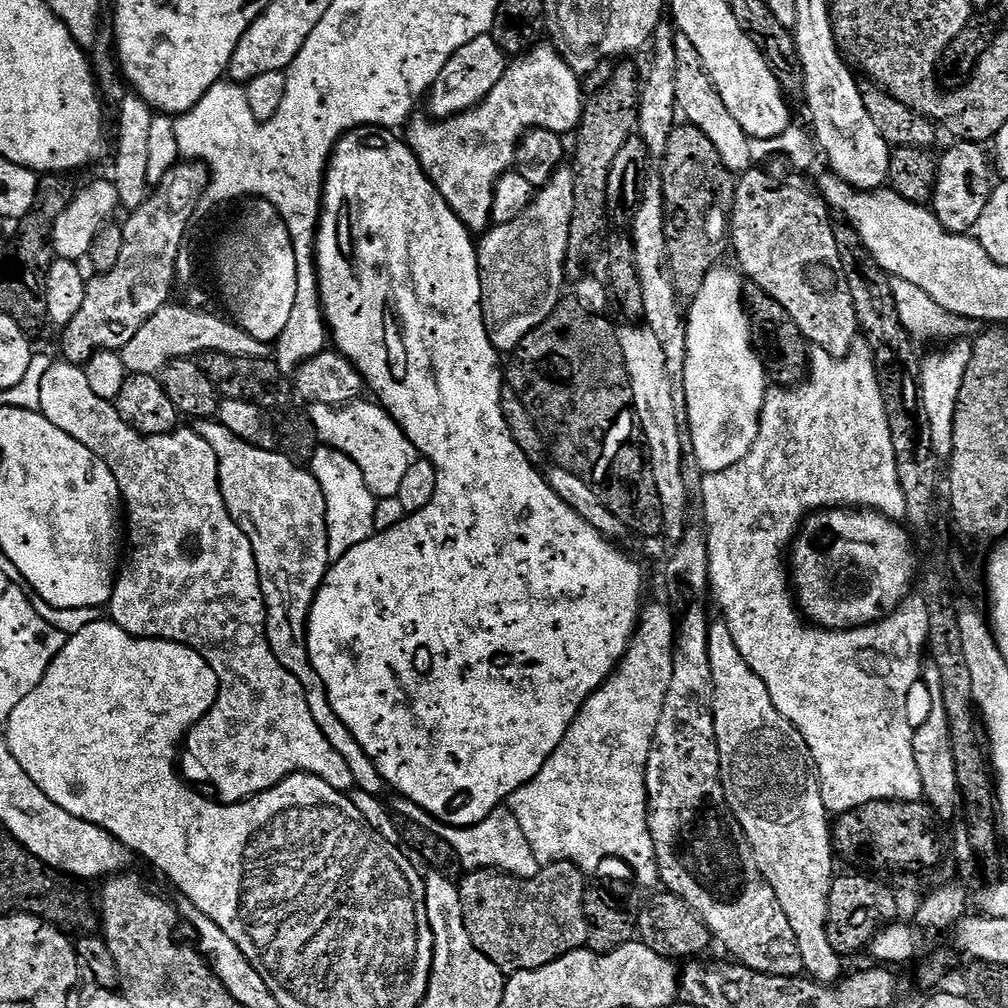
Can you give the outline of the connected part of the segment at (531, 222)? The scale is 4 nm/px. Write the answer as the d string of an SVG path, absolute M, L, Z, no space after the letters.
M571 167L557 168L518 218L489 227L479 241L480 305L486 334L497 353L515 352L522 338L542 326L542 322L546 322L560 304L560 291L566 283L567 244L570 242L570 222L575 206L573 187Z

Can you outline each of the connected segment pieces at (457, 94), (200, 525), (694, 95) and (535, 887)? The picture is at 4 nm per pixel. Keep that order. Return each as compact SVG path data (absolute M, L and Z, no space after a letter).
M490 34L482 35L476 38L473 42L468 42L465 46L460 47L454 55L451 56L449 62L443 68L438 78L429 88L426 98L428 100L427 111L433 119L448 119L460 112L465 112L466 109L474 108L484 100L486 94L490 92L498 84L507 68L506 54L498 46L495 39Z
M67 362L52 363L50 370L46 371L45 377L42 378L40 411L44 413L47 420L54 422L54 426L58 426L58 430L70 434L70 438L82 442L82 446L86 446L86 450L90 450L95 456L102 458L102 462L106 462L106 466L114 474L120 487L122 508L126 513L128 549L125 552L123 549L122 563L118 568L116 584L112 588L110 601L112 623L122 626L122 630L126 630L132 636L140 637L141 640L173 640L186 645L187 648L192 648L204 659L205 665L209 669L212 667L212 672L216 675L217 682L220 683L220 689L216 692L216 701L213 702L212 709L209 712L207 709L184 737L182 751L178 756L180 775L192 786L200 786L200 783L205 780L210 787L216 788L217 794L215 793L215 795L228 805L239 804L242 800L251 800L253 796L259 796L261 792L269 792L275 784L280 784L293 772L307 772L310 776L322 778L322 782L334 786L334 790L345 794L352 792L356 788L354 774L342 758L342 754L333 750L330 742L326 742L322 730L318 730L318 722L314 722L314 714L310 714L310 710L306 706L306 694L302 690L302 682L298 682L298 678L294 678L294 674L290 674L284 669L282 662L278 662L271 646L268 645L267 639L262 638L266 632L264 595L260 589L254 550L250 546L250 538L246 538L246 534L242 534L242 530L235 524L234 518L227 512L227 506L223 502L223 494L220 492L219 486L219 459L214 456L214 451L211 450L206 440L191 427L184 428L184 426L177 427L175 432L165 432L163 436L143 436L141 432L136 432L123 420L113 401L98 398L98 394L94 394L94 390L90 390L90 382L86 382L86 374L81 365Z
M677 35L675 39L677 109L682 113L683 119L687 123L693 124L698 130L702 130L702 134L706 134L706 138L710 138L710 142L714 142L714 150L718 150L718 158L722 158L727 171L733 174L743 173L753 163L752 152L754 156L754 148L750 143L750 137L744 133L742 126L738 126L738 122L734 122L734 114L730 114L730 110L726 110L726 102L722 102L718 90L712 84L708 72L704 69L704 64L700 61L698 50L694 50L694 42L690 42L690 38L681 35Z
M558 860L549 863L547 866L541 867L540 873L529 880L522 880L518 876L509 876L508 873L499 870L472 870L467 873L468 877L464 881L459 881L460 901L462 902L462 914L466 922L466 930L470 934L470 938L474 942L474 946L483 954L490 962L494 962L494 966L498 966L501 972L511 974L513 972L529 972L530 970L538 970L542 966L546 966L550 962L554 962L558 958L562 958L571 952L579 952L587 945L588 942L588 923L584 917L584 893L586 885L584 885L585 873L577 868L570 860Z

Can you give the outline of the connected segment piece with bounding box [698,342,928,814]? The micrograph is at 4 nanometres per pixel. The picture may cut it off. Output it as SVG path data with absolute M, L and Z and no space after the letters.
M857 342L852 345L851 350L848 351L848 355L841 356L839 358L826 354L826 350L822 350L818 347L813 347L810 352L810 359L808 361L808 371L806 378L801 380L799 384L795 386L772 386L765 391L764 405L762 406L762 414L760 415L760 429L758 430L758 438L754 442L754 446L750 446L750 450L744 458L734 466L730 466L726 470L718 470L717 472L707 473L703 477L703 480L698 489L698 496L704 499L704 521L702 521L703 527L708 534L708 583L710 585L710 596L720 608L724 608L723 619L728 625L730 634L734 638L734 642L738 646L738 650L742 654L742 658L746 658L746 662L750 666L750 670L754 670L754 674L758 674L758 678L762 678L762 682L766 682L766 690L770 690L770 698L774 702L774 706L780 713L785 716L802 734L802 738L806 742L806 746L810 750L812 755L812 762L816 765L816 775L820 777L820 789L822 790L822 802L829 813L839 814L842 812L849 812L854 810L858 806L863 804L869 804L875 800L920 800L924 787L922 782L918 778L918 765L915 764L912 750L912 734L914 731L913 725L908 725L908 695L912 692L912 687L915 684L919 685L922 680L922 659L920 655L925 655L926 645L928 643L928 630L927 630L927 608L924 605L923 600L920 598L905 599L904 603L900 605L899 609L891 614L885 615L884 619L876 621L874 624L866 624L859 628L846 628L843 630L829 630L827 628L821 628L819 626L809 626L806 623L805 617L798 611L798 606L794 601L793 593L790 591L790 576L786 571L786 549L791 545L798 529L803 525L804 521L809 516L830 508L851 508L853 510L871 510L879 512L889 518L903 517L906 510L906 500L902 494L902 486L898 486L898 468L896 466L896 459L894 458L894 442L890 438L890 422L888 421L888 415L886 414L886 406L884 405L884 399L882 398L882 392L878 386L878 380L876 378L876 367L872 361L872 351L868 349L867 343Z

